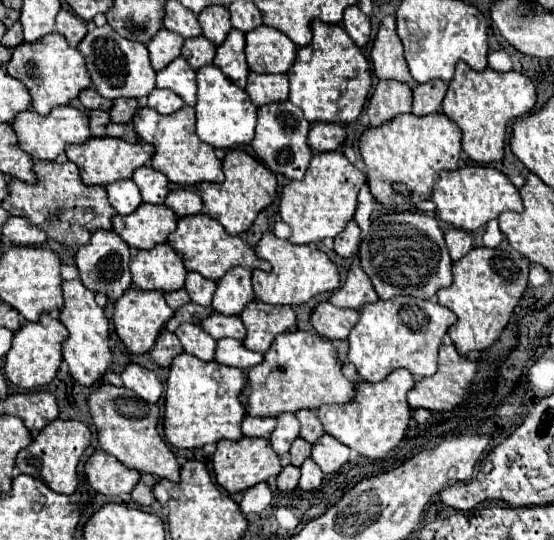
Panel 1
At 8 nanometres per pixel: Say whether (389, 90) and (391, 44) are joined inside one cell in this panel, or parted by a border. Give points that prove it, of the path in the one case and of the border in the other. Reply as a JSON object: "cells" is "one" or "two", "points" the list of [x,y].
{"cells":"two","points":[[380,80],[400,81],[401,83],[410,85],[412,90]]}

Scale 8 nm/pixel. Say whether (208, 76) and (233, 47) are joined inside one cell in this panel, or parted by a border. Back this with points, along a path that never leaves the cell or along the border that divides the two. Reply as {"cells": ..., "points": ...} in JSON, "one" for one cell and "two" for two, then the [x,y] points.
{"cells":"two","points":[[213,64],[215,64],[219,69],[221,69],[221,71],[225,74],[225,77],[227,77],[227,79],[230,79],[235,85],[245,88]]}

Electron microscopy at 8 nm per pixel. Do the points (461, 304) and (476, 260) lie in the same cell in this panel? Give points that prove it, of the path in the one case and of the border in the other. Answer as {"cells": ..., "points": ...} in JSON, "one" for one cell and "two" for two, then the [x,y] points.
{"cells":"one","points":[[471,284]]}

